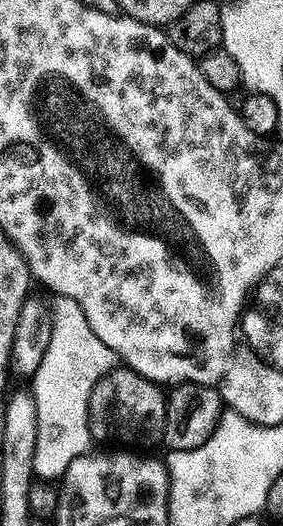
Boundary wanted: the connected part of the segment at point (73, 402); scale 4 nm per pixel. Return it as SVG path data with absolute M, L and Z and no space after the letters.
M55 297L54 303L49 303L48 313L50 316L50 339L48 340L48 352L44 352L44 360L40 360L40 368L36 368L32 379L32 393L34 395L34 403L36 404L36 420L38 421L38 431L36 432L36 452L34 453L34 473L42 480L61 479L66 473L68 464L72 464L72 460L76 460L81 454L87 453L91 449L92 439L90 436L90 429L88 428L88 400L90 393L103 374L115 369L116 355L112 352L112 348L108 348L108 344L104 344L100 340L100 336L96 336L96 332L92 332L92 328L88 324L88 320L84 316L84 312L80 308L80 304L76 304L76 300L71 298Z

